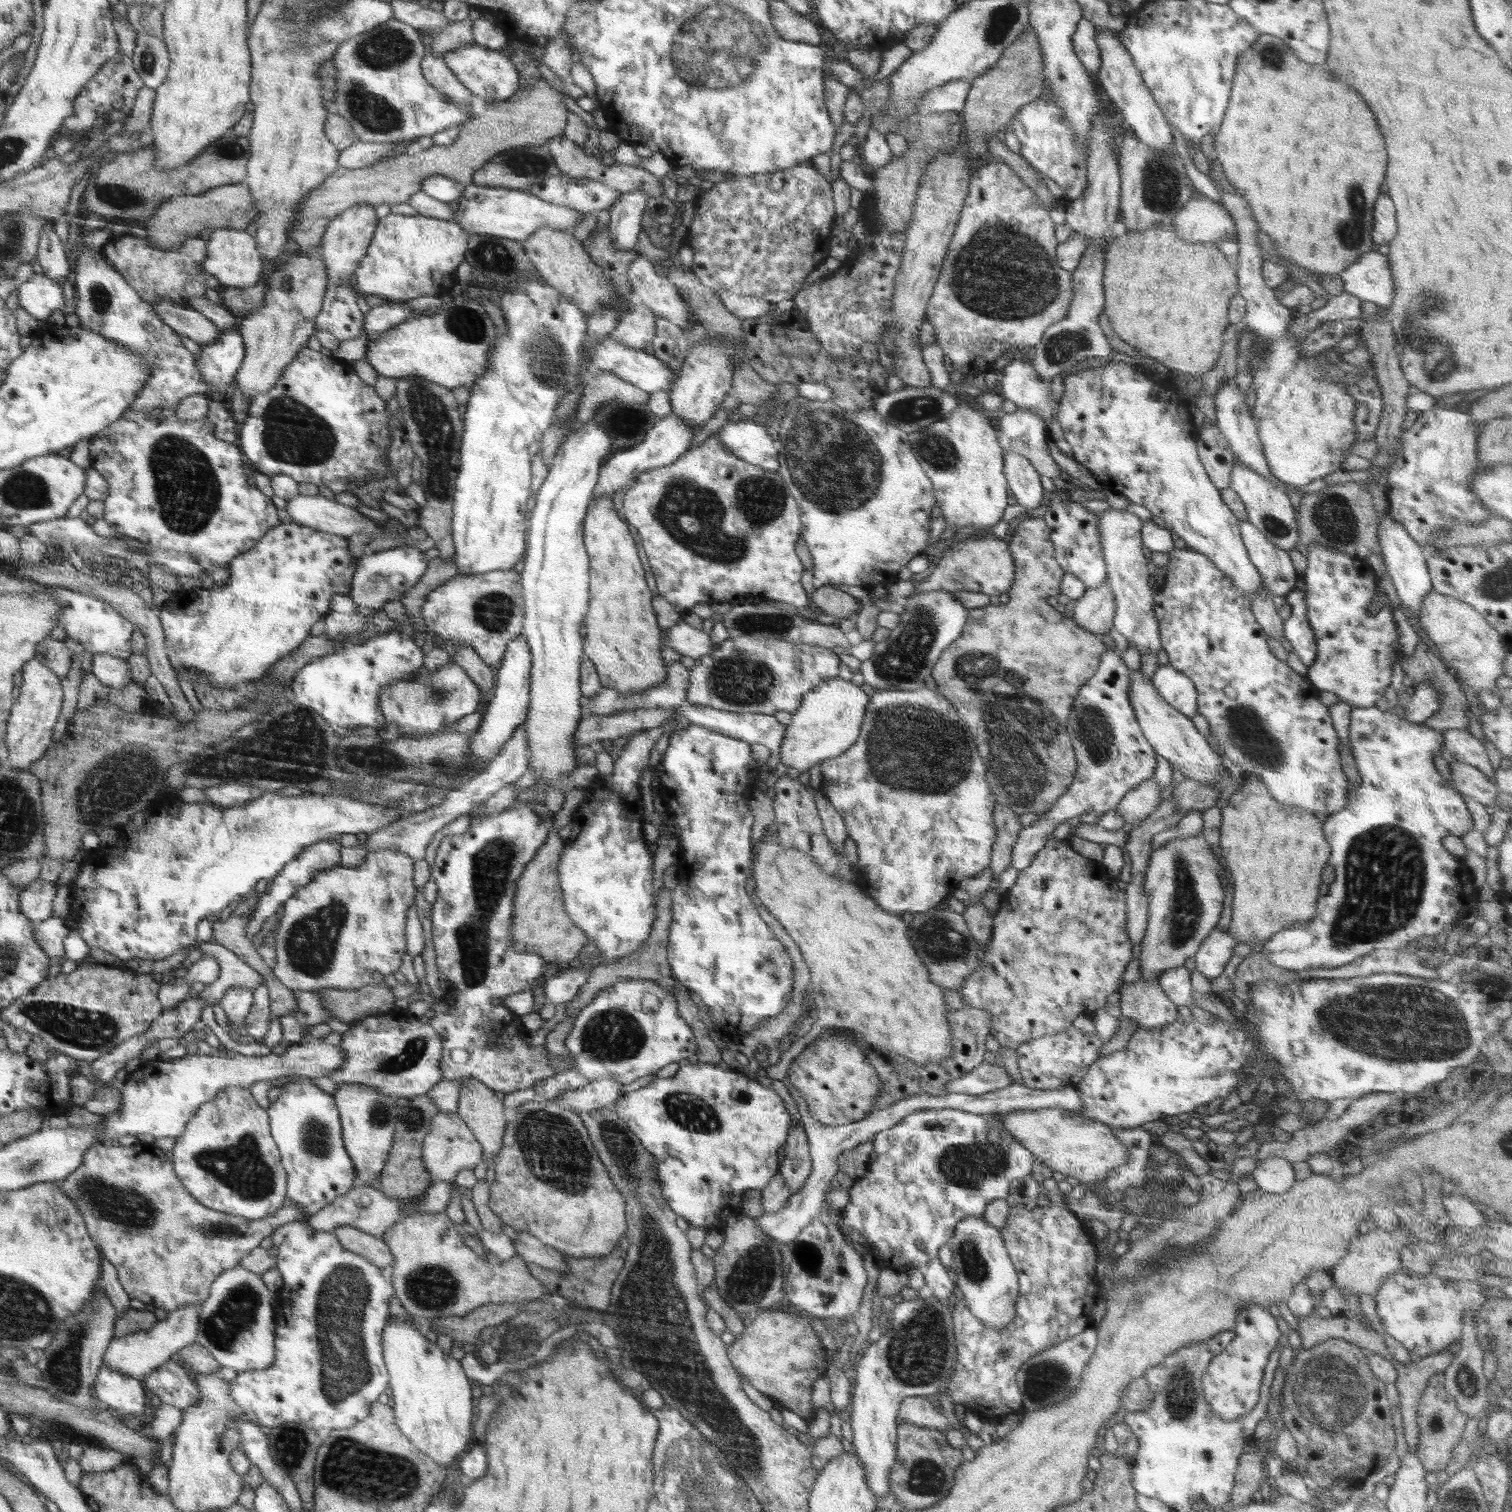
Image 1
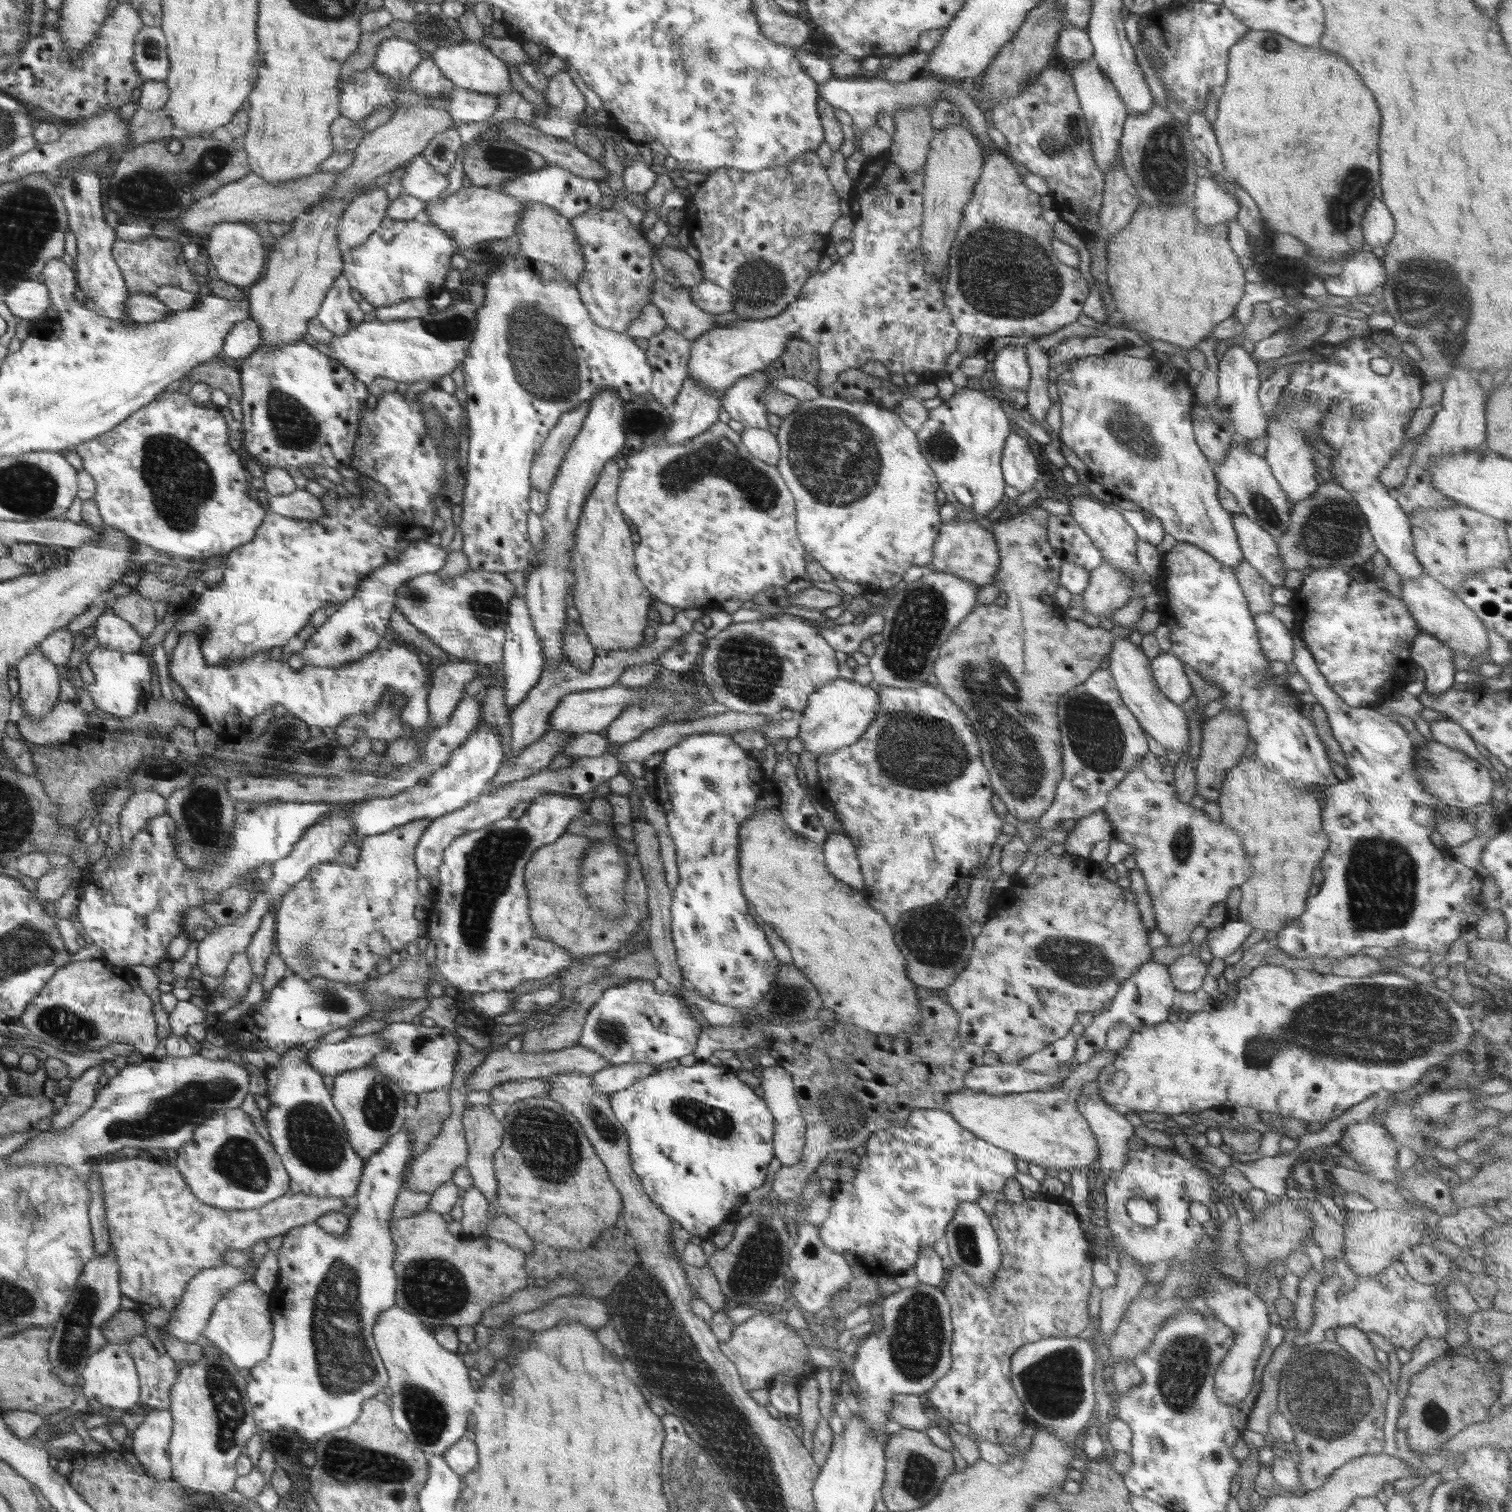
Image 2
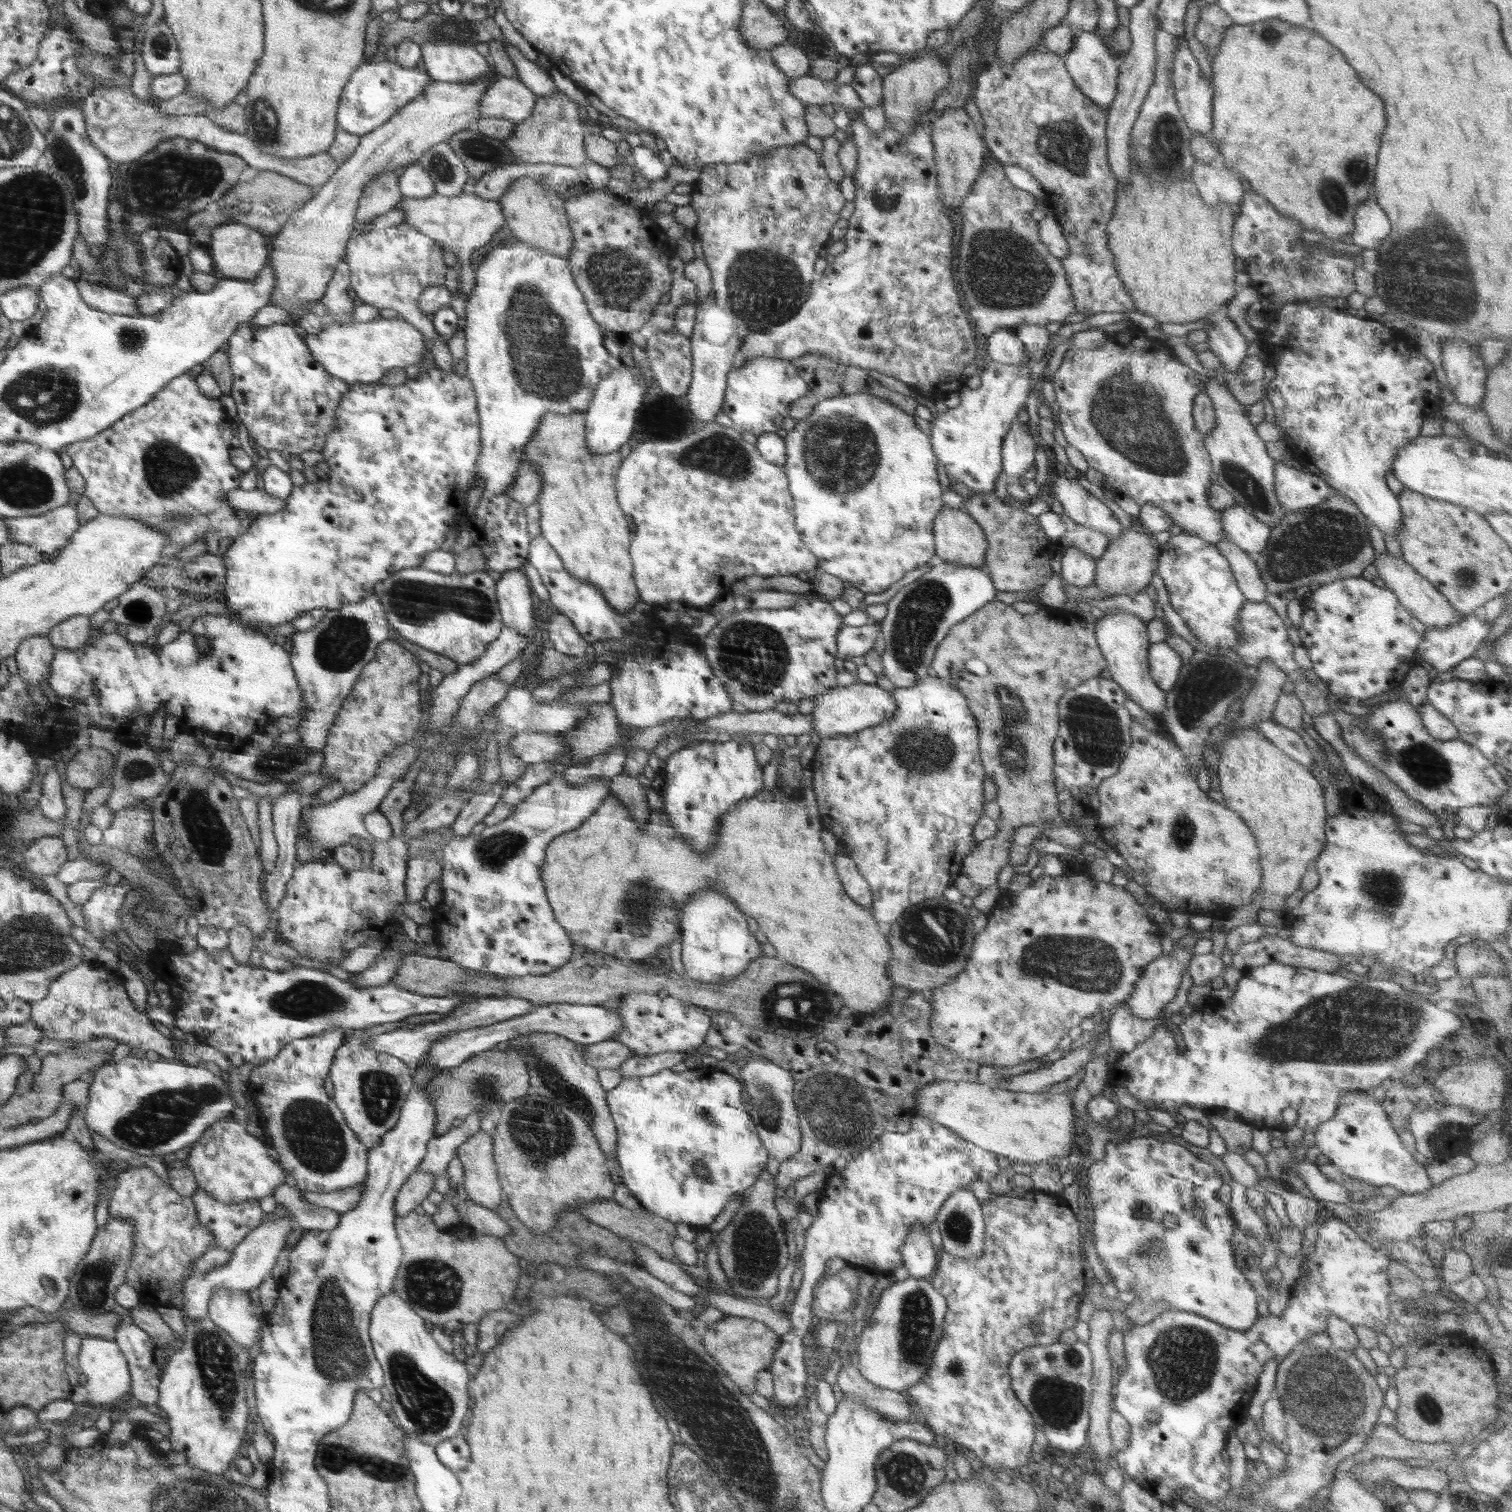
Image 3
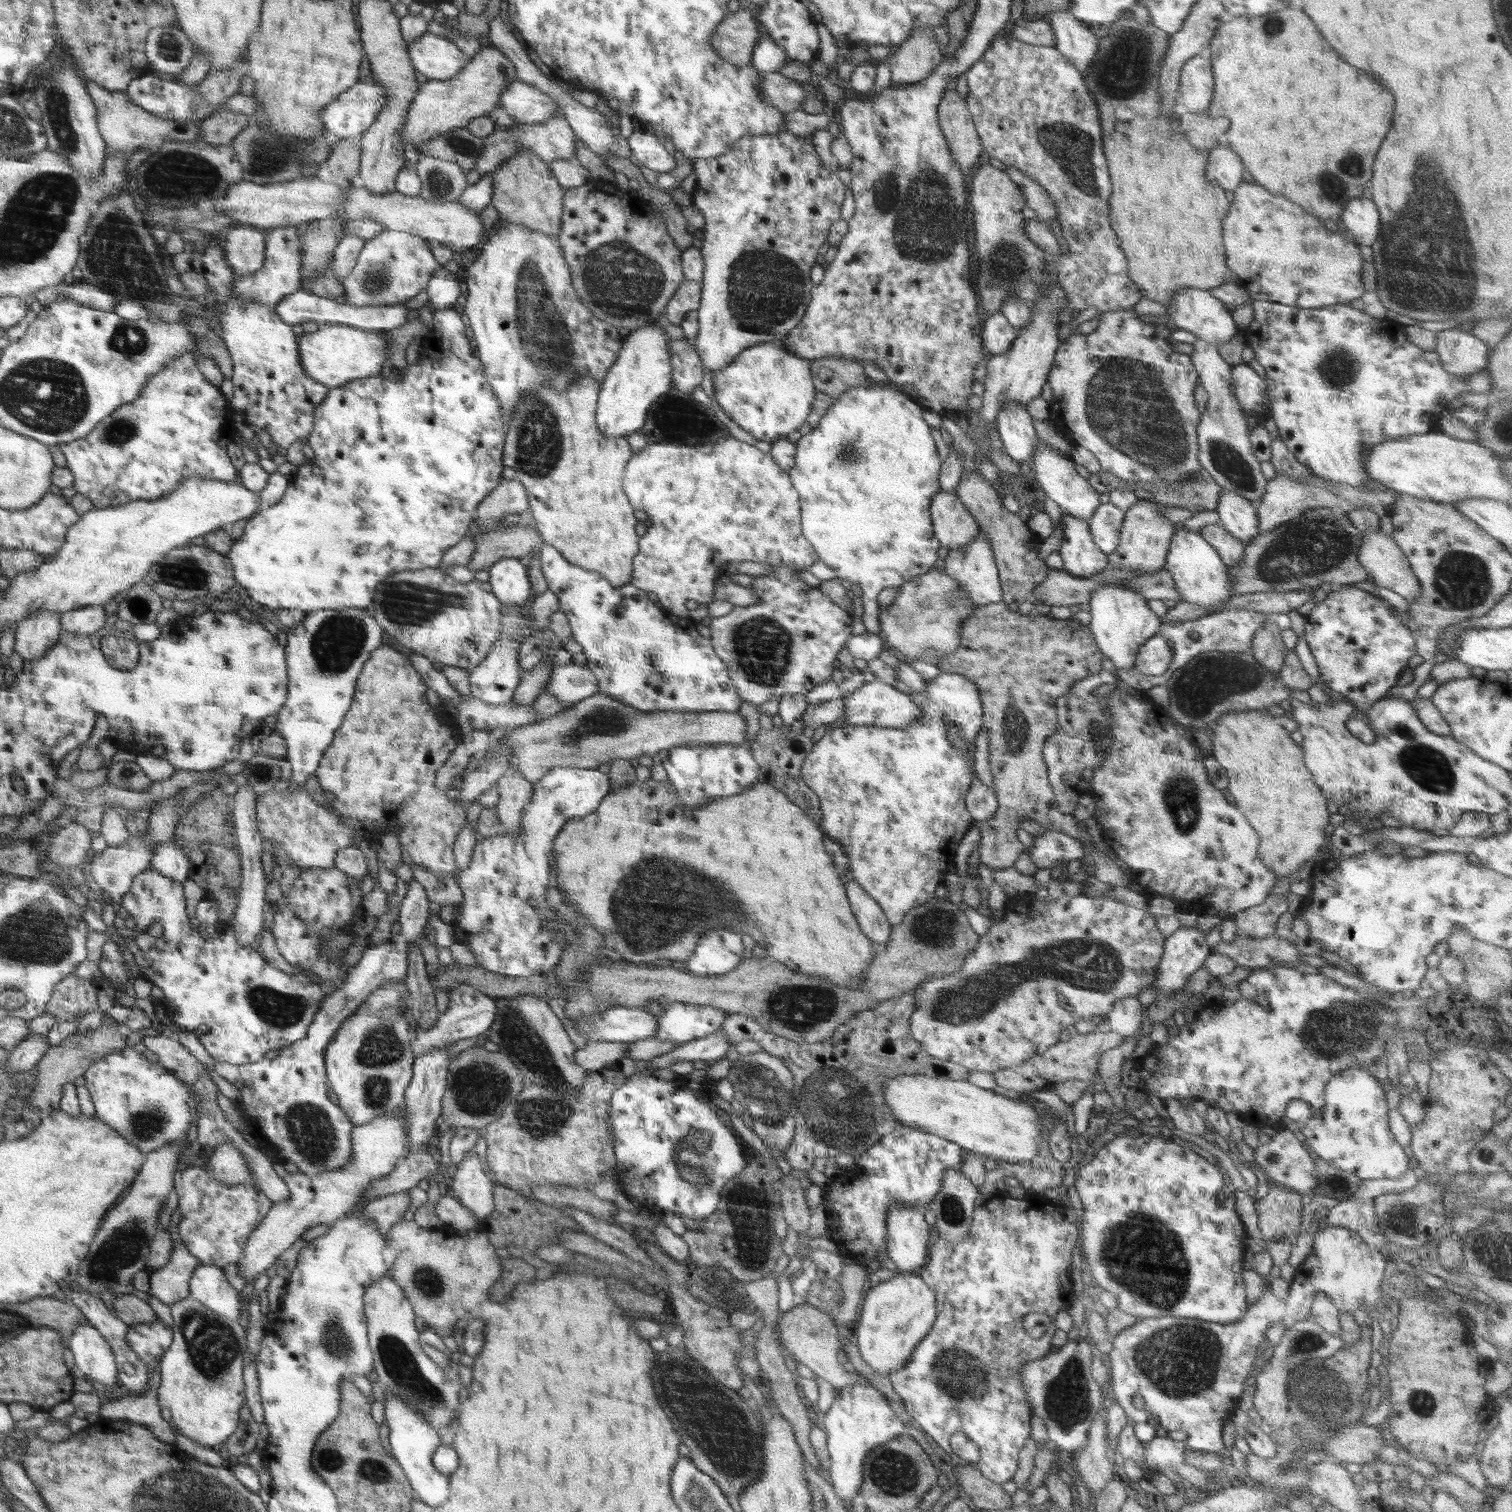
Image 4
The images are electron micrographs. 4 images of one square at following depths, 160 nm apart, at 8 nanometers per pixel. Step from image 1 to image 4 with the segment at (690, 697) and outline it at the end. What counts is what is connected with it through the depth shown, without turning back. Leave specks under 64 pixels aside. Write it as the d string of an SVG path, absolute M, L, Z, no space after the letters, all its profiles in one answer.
M772 565L771 574L753 577L750 584L752 592L760 599L758 604L746 607L734 605L730 613L711 620L711 643L724 661L742 702L747 700L758 706L768 700L779 702L784 694L806 694L817 684L830 680L836 654L851 636L851 614L834 605L818 588L804 583L797 572L796 567Z

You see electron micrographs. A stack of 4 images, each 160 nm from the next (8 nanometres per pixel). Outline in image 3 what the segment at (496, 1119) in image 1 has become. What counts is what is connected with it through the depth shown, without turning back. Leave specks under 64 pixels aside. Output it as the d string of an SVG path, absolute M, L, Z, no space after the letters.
M478 1131L457 1148L456 1156L463 1164L464 1180L461 1186L464 1186L467 1198L477 1205L495 1210L504 1201L504 1194L494 1159L494 1136Z

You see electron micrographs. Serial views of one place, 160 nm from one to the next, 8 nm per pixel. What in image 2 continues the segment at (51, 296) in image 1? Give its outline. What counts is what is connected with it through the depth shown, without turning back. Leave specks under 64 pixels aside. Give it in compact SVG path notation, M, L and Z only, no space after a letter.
M36 278L19 282L2 299L16 317L33 323L44 318L51 304L50 289Z

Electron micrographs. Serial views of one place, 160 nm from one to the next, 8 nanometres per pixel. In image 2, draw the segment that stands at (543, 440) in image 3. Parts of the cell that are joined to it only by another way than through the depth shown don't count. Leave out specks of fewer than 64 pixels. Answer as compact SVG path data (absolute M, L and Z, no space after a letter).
M609 461L603 468L598 482L583 504L583 511L579 514L579 524L575 528L575 543L571 550L571 568L575 573L575 590L572 600L574 607L580 614L579 622L586 631L590 642L594 645L596 656L610 651L628 650L640 647L644 640L644 629L651 624L647 618L652 595L639 579L635 567L635 548L632 534L624 516L618 508L618 492L620 470L616 462Z

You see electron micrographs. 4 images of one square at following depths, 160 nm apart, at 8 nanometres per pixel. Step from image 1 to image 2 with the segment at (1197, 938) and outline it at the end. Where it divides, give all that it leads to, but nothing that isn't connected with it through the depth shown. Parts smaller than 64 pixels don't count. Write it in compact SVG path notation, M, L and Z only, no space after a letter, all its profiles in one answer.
M1148 751L1143 759L1139 760L1136 768L1128 772L1109 792L1108 804L1102 808L1106 819L1112 823L1113 839L1134 847L1131 856L1136 861L1136 869L1142 872L1152 899L1156 930L1168 938L1166 946L1173 948L1182 947L1189 941L1194 928L1208 917L1210 909L1218 902L1226 901L1230 890L1241 888L1252 875L1250 858L1244 852L1240 834L1222 822L1210 820L1203 809L1196 810L1191 803L1182 804L1176 794L1175 772L1168 757Z

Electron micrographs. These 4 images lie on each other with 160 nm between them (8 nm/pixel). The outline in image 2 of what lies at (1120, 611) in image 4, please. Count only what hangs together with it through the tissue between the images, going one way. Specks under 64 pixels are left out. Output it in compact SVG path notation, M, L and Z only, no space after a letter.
M1128 636L1119 637L1111 644L1109 656L1109 671L1115 680L1118 692L1128 710L1137 718L1139 725L1150 736L1162 744L1167 750L1174 750L1181 756L1186 754L1190 740L1190 730L1186 713L1179 705L1171 700L1158 688L1150 663L1151 660L1145 655L1141 643L1133 643Z

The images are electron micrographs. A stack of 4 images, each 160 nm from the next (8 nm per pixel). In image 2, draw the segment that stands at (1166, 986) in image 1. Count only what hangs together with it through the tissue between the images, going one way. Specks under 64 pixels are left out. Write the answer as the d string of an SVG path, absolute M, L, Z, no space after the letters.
M1185 955L1169 966L1169 975L1178 992L1194 992L1202 986L1208 964L1199 956Z

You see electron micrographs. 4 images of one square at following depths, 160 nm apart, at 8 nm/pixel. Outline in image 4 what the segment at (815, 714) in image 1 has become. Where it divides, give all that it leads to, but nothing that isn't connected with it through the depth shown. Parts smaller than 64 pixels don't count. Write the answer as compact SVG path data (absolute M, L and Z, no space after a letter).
M877 678L872 682L865 682L844 698L843 720L849 725L906 728L919 720L923 714L922 709L909 694L902 693L894 686L881 682Z

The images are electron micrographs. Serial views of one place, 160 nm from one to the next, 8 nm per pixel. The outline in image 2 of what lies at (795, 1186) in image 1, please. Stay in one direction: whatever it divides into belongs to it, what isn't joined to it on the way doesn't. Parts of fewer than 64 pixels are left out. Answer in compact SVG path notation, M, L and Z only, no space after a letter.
M781 1066L764 1067L762 1072L762 1098L766 1101L766 1108L772 1113L774 1122L773 1151L774 1156L784 1166L792 1166L800 1162L805 1147L806 1121L797 1103L795 1088L789 1072Z

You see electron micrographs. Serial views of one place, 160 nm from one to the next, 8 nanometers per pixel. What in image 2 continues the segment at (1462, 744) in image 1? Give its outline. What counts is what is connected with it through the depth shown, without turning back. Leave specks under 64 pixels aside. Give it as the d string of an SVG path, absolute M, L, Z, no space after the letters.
M1442 719L1429 722L1434 739L1450 748L1462 751L1474 760L1478 760L1489 770L1492 768L1489 759L1482 756L1481 749L1473 741L1465 728L1452 719Z

